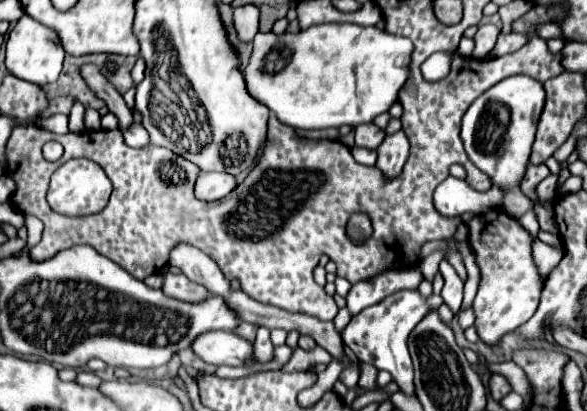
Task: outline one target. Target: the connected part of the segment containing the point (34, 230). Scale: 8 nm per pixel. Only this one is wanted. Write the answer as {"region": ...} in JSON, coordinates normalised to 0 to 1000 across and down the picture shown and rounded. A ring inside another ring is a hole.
{"region":[[[43,526],[43,550],[46,555],[46,586],[37,613],[46,613],[48,606],[65,594],[75,560],[73,540],[58,526]]]}

